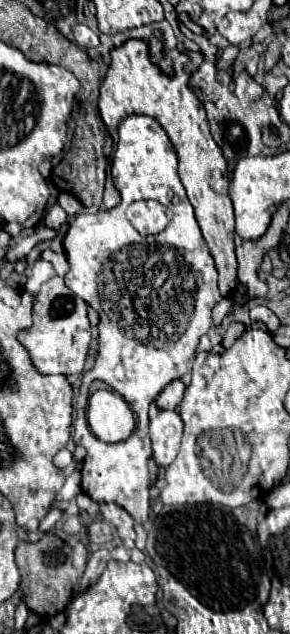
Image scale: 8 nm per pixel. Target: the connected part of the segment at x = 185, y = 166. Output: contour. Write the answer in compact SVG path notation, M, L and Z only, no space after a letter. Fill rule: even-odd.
M127 40L123 46L115 48L111 52L111 68L101 84L99 92L99 114L103 124L107 126L109 135L113 139L119 139L118 126L123 118L131 114L151 116L161 124L165 134L169 136L177 158L179 158L179 178L181 184L187 190L187 198L191 206L195 208L195 218L201 228L201 234L209 246L209 252L215 260L215 268L219 272L219 294L225 298L239 286L237 280L237 266L233 248L227 252L227 214L233 214L231 198L227 194L229 180L227 180L227 162L219 150L219 146L213 142L205 118L205 108L199 102L199 98L191 92L187 86L189 82L189 56L179 54L175 58L175 74L165 76L149 58L147 42L143 40ZM221 170L223 170L223 194L221 194Z

